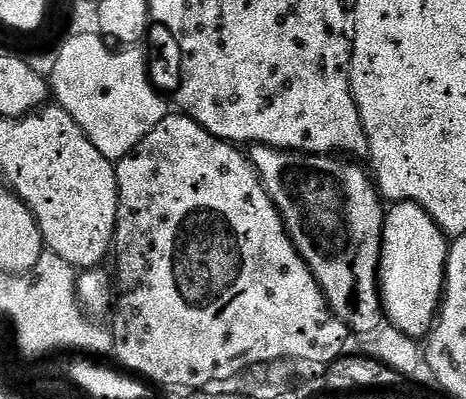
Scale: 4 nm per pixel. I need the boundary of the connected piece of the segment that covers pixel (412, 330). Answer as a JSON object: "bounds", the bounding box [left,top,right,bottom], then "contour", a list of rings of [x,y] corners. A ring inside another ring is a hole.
{"bounds":[378,201,450,337],"contour":[[[397,201],[387,209],[385,225],[382,228],[382,257],[378,263],[378,295],[382,297],[385,319],[408,337],[425,337],[434,327],[446,287],[446,259],[450,257],[449,245],[446,234],[420,205]]]}

